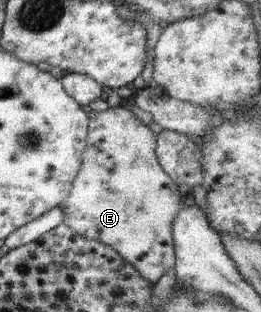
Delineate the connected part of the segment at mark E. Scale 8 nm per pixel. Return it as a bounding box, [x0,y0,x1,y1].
[59,106,184,285]

